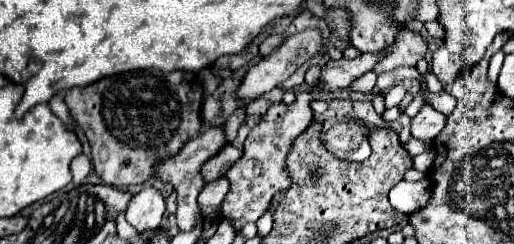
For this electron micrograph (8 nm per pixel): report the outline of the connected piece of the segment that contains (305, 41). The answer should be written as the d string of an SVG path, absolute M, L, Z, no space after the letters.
M307 29L303 33L297 33L297 35L291 35L277 51L273 51L269 57L263 57L257 65L253 65L243 81L239 83L239 87L235 89L235 97L237 97L237 111L245 111L245 107L249 103L253 103L255 99L259 99L261 95L269 93L273 87L281 85L289 75L295 73L297 67L301 67L307 59L311 59L315 53L319 53L323 47L323 37L317 29Z

